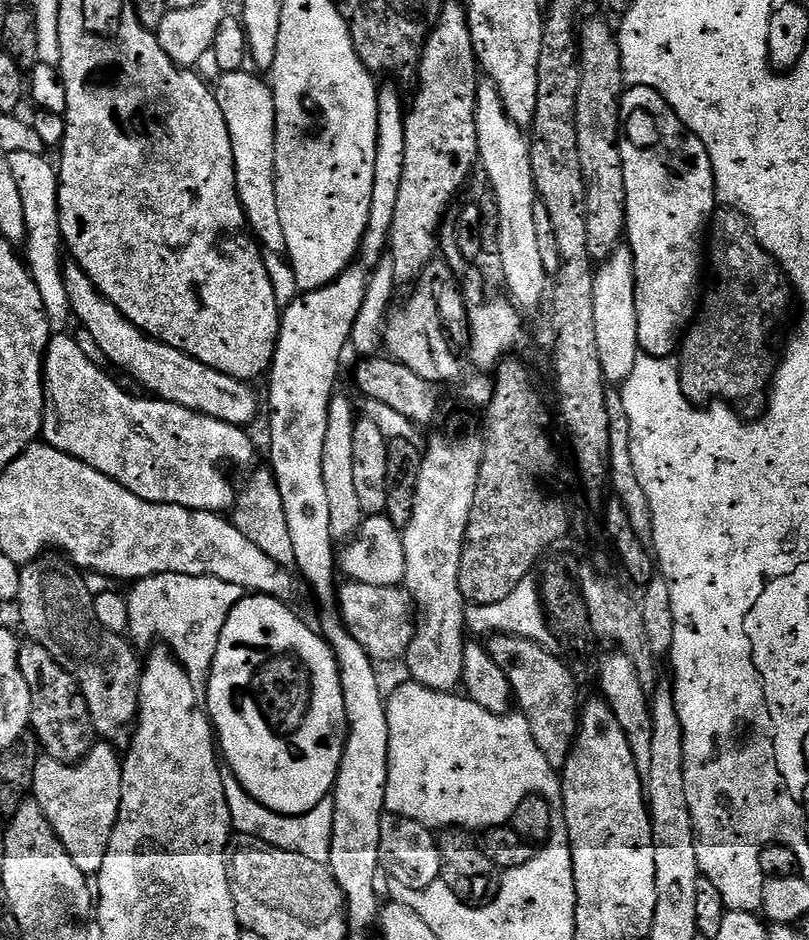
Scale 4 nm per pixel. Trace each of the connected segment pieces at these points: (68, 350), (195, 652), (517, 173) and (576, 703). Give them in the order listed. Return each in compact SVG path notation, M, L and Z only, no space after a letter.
M69 334L53 335L48 341L48 351L44 353L44 426L42 429L43 443L49 444L51 448L57 448L58 451L64 452L67 456L72 456L76 460L86 462L86 466L94 466L94 470L98 470L102 474L106 474L106 478L110 478L114 482L118 482L126 490L130 490L130 494L138 494L138 498L142 498L146 502L154 502L155 504L169 504L170 506L182 506L183 508L189 508L190 510L198 510L199 512L219 512L221 514L227 513L229 509L233 507L237 489L235 487L232 488L231 482L228 481L228 476L226 473L224 473L224 464L248 464L256 456L256 448L254 445L252 445L251 438L247 436L247 431L245 431L244 428L235 428L232 424L227 424L226 422L222 422L221 420L215 420L214 418L210 418L209 416L203 416L202 414L198 414L194 410L186 410L182 406L171 404L170 402L166 402L165 400L159 398L147 398L148 400L143 400L143 398L140 396L132 397L126 389L119 388L119 386L116 385L115 382L112 381L111 378L108 377L102 369L100 369L101 365L97 363L97 361L91 360L91 358L86 355L86 353L82 350L79 339L77 339L75 335L73 337L68 335Z
M177 572L148 576L146 579L135 581L131 588L133 589L130 594L127 593L126 596L127 609L130 612L128 634L131 641L140 648L152 643L155 645L157 642L166 645L173 657L179 660L180 665L187 670L188 677L192 679L193 684L197 686L207 685L208 676L212 673L214 654L218 650L218 642L222 638L222 626L226 626L226 618L230 614L230 610L234 610L238 601L244 599L245 589L234 586L230 582L222 582L218 578L191 576Z
M488 78L481 79L476 91L476 137L480 147L479 163L492 183L496 195L494 206L500 214L500 268L504 271L507 295L521 310L532 308L540 299L545 299L550 277L538 255L538 237L534 234L534 206L538 203L536 183L532 181L529 137L507 116L496 85Z
M496 634L487 641L486 647L494 662L502 666L515 703L530 722L534 742L548 755L548 765L553 770L563 769L576 742L576 733L580 731L582 711L582 699L576 689L578 681L571 667L555 651L547 652L543 643L521 636Z

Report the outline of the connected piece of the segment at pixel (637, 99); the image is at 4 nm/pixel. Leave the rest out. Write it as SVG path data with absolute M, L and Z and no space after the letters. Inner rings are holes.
M650 86L629 87L625 91L624 97L620 99L620 126L623 139L626 141L620 145L620 153L622 154L622 178L626 178L626 222L624 223L624 227L626 229L626 244L634 258L636 305L638 306L638 342L640 343L640 350L643 355L668 358L677 351L682 337L687 333L690 325L698 315L698 305L702 299L702 284L700 288L700 256L702 260L702 253L706 248L706 233L710 228L712 213L718 207L716 179L714 178L714 170L712 169L710 154L706 150L706 146L702 146L702 142L697 136L685 128L683 122L678 118L678 114L674 114L674 110L666 102L666 98L662 98L662 94L658 94L658 90L654 90Z

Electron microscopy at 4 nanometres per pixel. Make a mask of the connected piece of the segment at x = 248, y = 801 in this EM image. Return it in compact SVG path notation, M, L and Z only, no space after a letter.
M232 771L224 772L224 789L226 800L230 806L233 829L244 836L253 836L253 841L269 848L290 850L294 854L302 854L305 858L314 858L314 862L328 864L330 860L330 843L333 840L334 800L332 796L314 810L301 816L281 816L279 812L271 812L262 806L238 782Z

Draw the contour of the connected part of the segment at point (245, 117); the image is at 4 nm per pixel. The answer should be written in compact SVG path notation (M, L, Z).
M248 70L223 73L214 86L218 106L222 109L227 130L230 131L231 149L234 150L236 189L239 190L240 204L247 214L249 229L259 240L265 251L283 255L286 236L279 217L276 186L276 111L271 85L248 73Z

